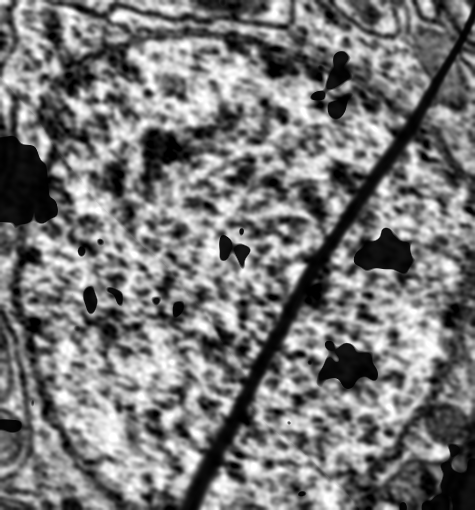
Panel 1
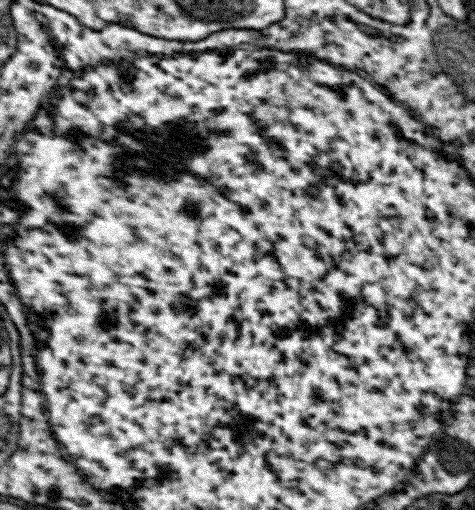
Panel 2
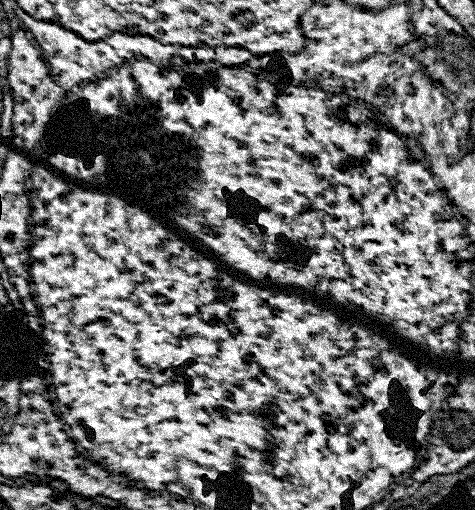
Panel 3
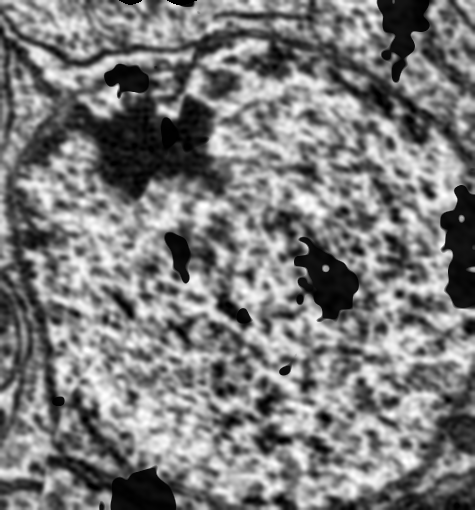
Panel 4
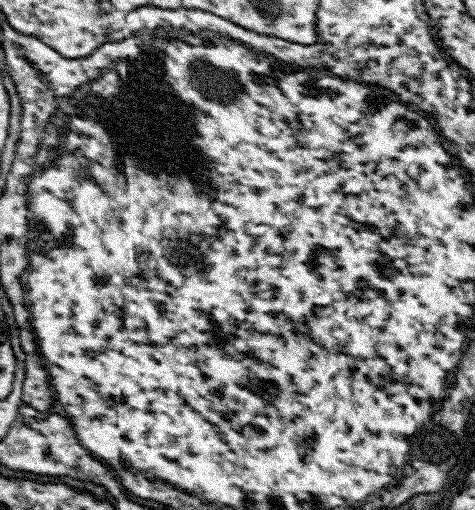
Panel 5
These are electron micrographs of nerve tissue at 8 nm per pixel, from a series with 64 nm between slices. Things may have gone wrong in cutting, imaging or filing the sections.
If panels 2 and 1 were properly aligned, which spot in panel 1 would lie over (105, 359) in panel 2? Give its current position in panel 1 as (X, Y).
(108, 366)

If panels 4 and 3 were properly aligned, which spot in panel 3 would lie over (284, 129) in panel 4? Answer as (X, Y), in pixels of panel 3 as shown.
(282, 175)

